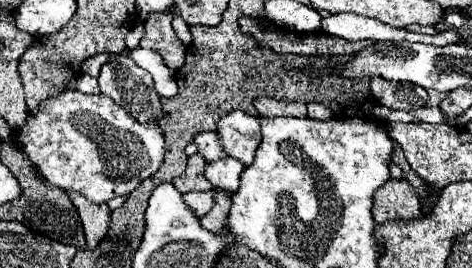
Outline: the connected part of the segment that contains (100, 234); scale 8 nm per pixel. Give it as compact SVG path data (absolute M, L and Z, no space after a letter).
M65 191L71 199L71 203L77 207L83 229L85 229L85 239L87 239L87 247L95 249L99 245L99 241L107 235L109 223L111 223L111 209L107 207L107 203L89 203L87 199L81 199L81 195L77 195L75 191Z

